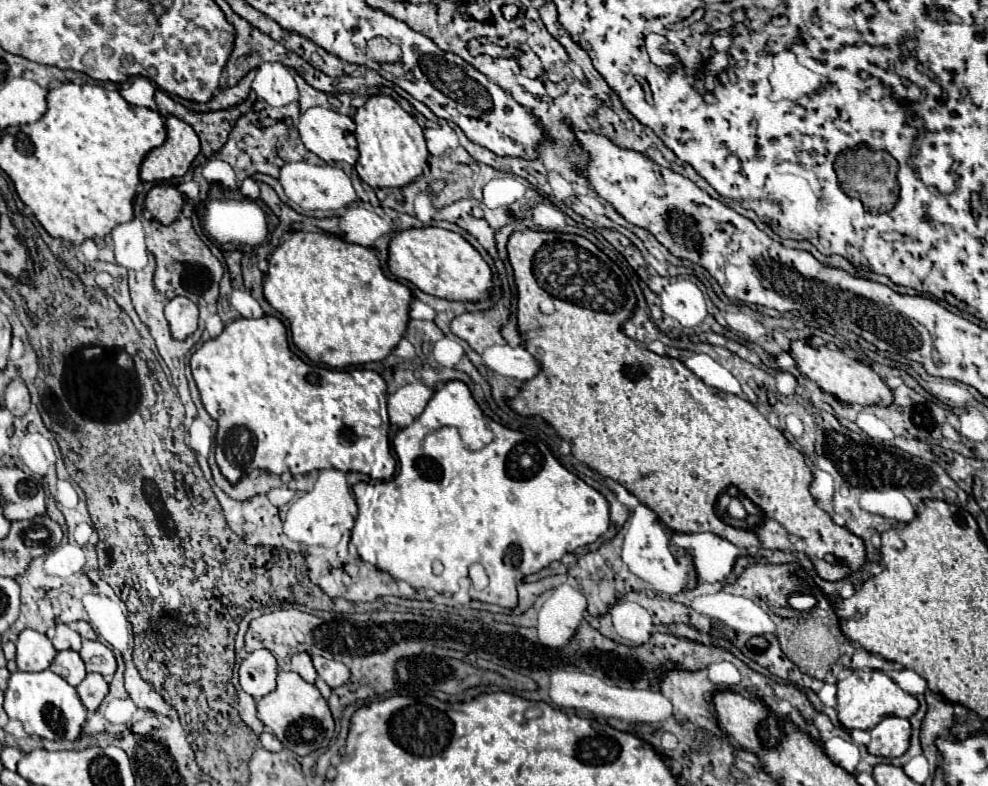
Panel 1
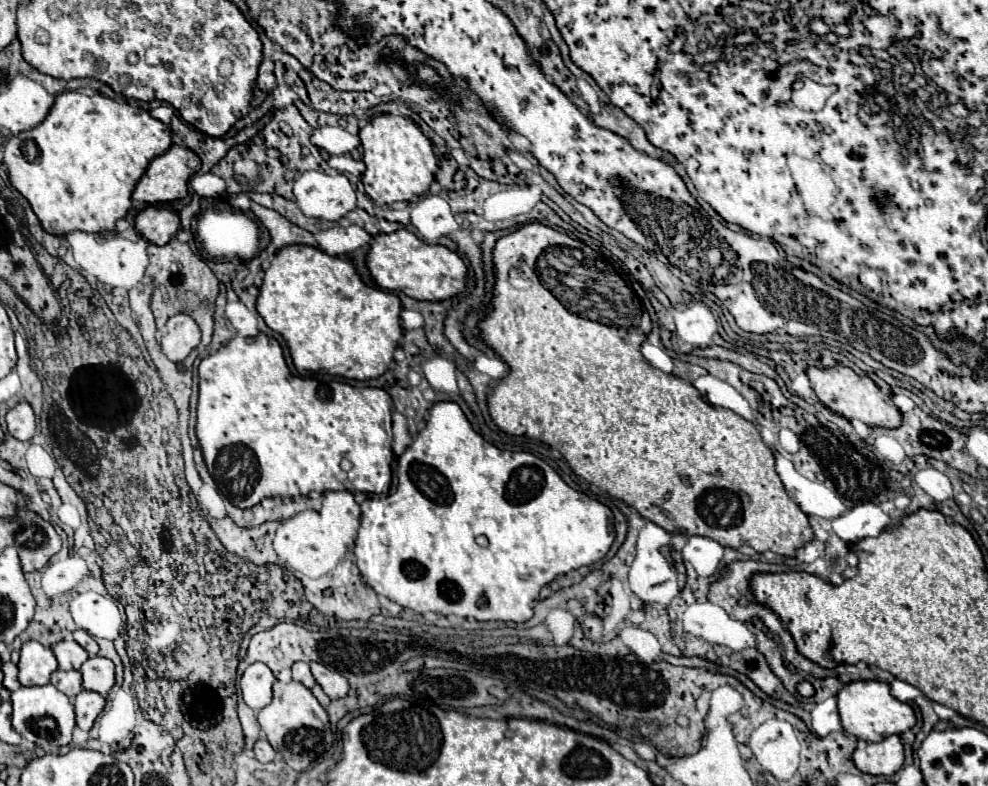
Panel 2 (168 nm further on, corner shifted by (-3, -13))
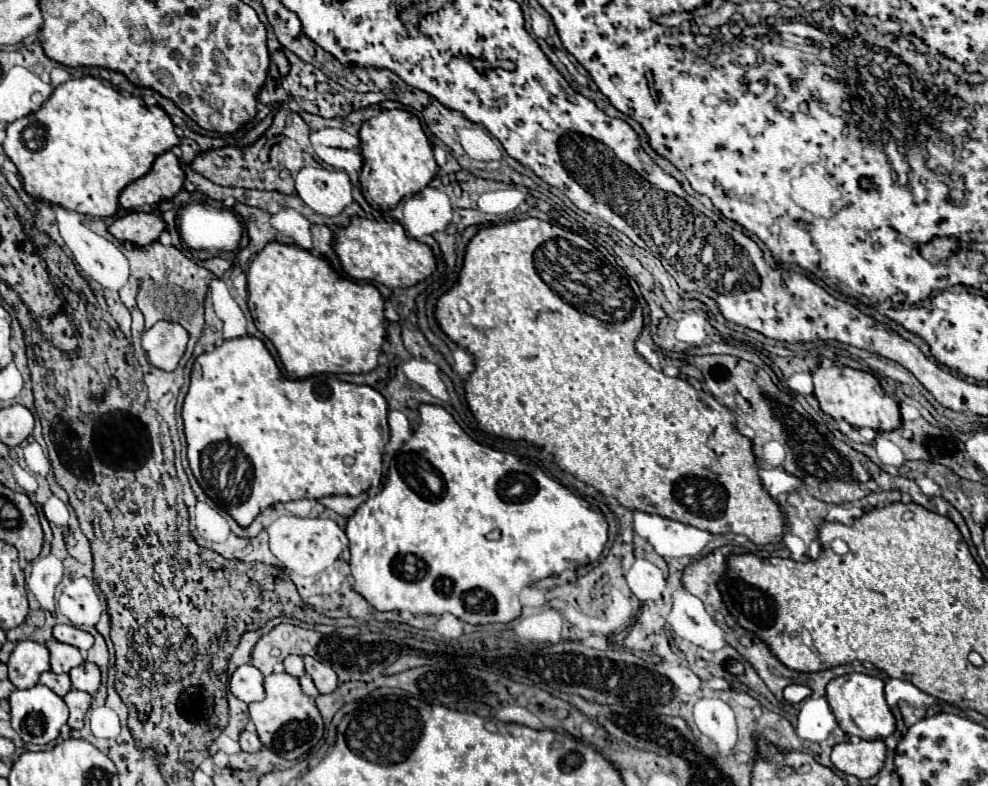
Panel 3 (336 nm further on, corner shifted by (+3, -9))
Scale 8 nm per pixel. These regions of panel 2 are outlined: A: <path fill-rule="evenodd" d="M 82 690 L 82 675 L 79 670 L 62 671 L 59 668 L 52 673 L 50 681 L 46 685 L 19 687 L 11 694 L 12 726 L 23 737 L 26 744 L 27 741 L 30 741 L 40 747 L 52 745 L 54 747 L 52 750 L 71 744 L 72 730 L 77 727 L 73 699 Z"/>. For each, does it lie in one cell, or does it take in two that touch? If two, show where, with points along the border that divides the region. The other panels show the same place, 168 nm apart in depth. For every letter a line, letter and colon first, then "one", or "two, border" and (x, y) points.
A: two, border (49, 682), (61, 690), (72, 700)

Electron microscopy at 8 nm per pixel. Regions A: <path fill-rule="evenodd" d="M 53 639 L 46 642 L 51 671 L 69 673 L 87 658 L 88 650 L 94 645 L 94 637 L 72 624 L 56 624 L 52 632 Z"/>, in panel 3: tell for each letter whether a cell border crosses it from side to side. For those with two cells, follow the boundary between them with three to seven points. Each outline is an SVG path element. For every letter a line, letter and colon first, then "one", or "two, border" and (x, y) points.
A: two, border (53, 638), (72, 644), (85, 659)

